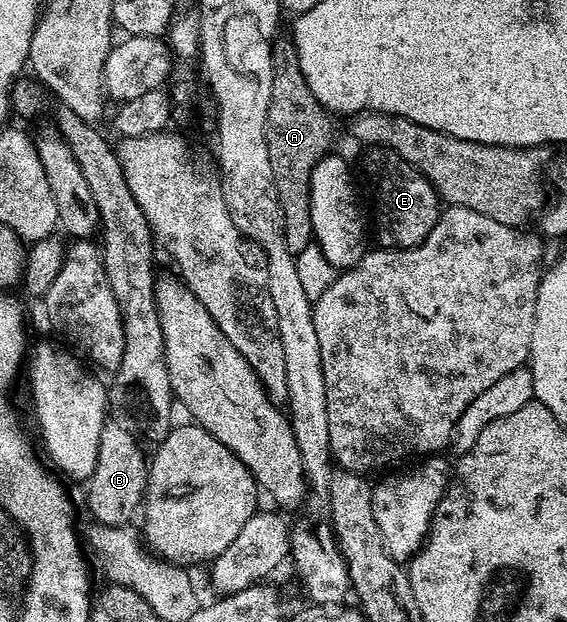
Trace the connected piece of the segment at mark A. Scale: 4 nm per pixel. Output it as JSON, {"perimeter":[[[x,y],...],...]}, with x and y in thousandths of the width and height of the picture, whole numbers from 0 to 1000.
{"perimeter":[[[490,61],[481,66],[481,130],[478,132],[478,170],[471,177],[471,248],[478,254],[481,291],[489,301],[489,317],[496,320],[496,336],[503,346],[503,387],[510,404],[522,408],[533,405],[552,384],[549,363],[549,280],[556,267],[582,243],[580,230],[587,225],[589,188],[559,162],[556,151],[549,151],[549,138],[541,138],[541,125],[534,125],[534,113],[527,106],[524,76],[515,63]]]}

